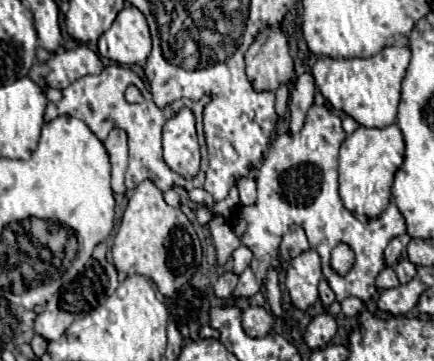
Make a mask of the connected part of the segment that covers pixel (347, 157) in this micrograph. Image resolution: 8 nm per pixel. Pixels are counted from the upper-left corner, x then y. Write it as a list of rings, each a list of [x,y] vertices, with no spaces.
[[[396,124],[386,128],[360,126],[340,146],[338,176],[340,176],[340,198],[344,206],[356,216],[378,218],[390,204],[392,180],[402,162],[404,162],[404,138]]]

